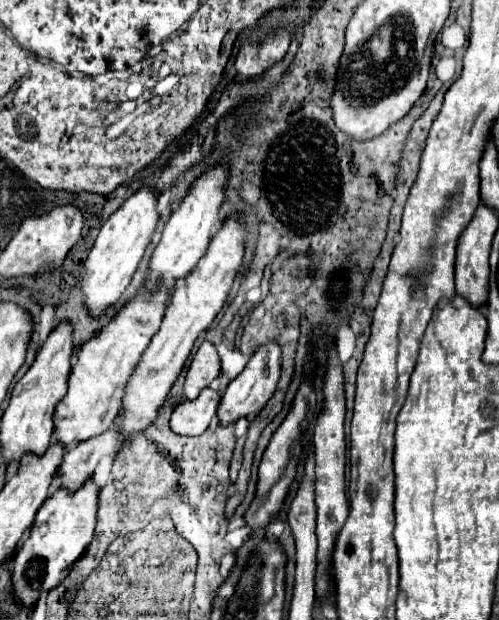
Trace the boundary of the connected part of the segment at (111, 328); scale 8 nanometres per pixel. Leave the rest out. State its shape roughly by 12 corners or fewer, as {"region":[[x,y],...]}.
{"region":[[145,288],[83,344],[53,412],[63,448],[113,426],[167,296]]}

